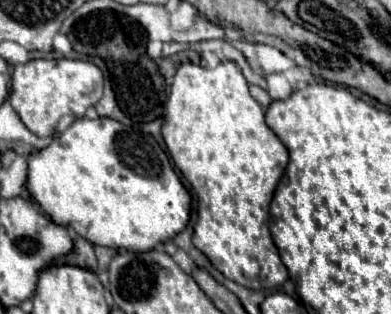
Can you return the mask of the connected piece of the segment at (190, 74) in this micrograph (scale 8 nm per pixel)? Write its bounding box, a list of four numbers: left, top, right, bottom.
[163,62,289,290]

